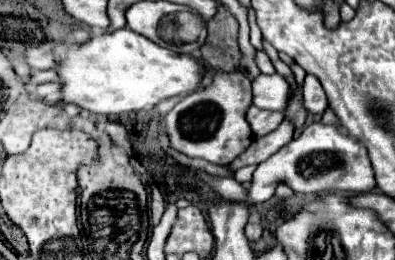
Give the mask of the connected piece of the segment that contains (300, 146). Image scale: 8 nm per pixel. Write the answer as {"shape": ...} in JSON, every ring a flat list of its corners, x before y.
{"shape":[[322,121,312,123,302,129,286,147,276,155,260,163,254,173,252,187,248,189,248,203,262,203,274,197,274,189,286,183,296,193,320,195,320,193,366,193,376,187,372,163,368,159,366,147,352,135,340,131,336,125,326,125]]}

